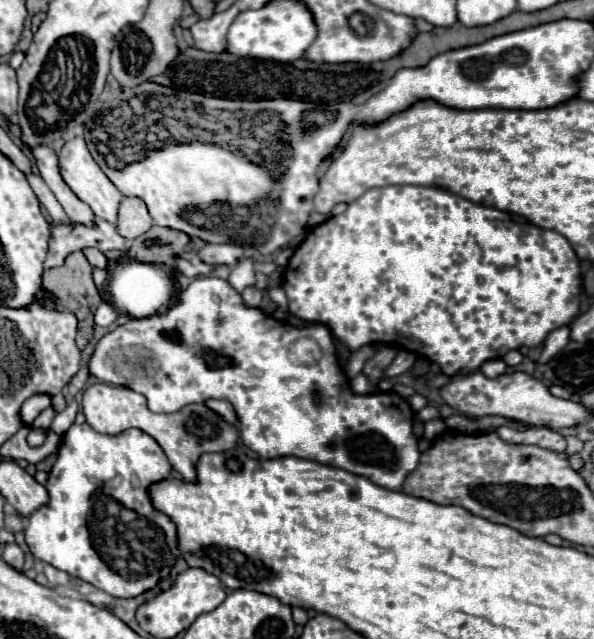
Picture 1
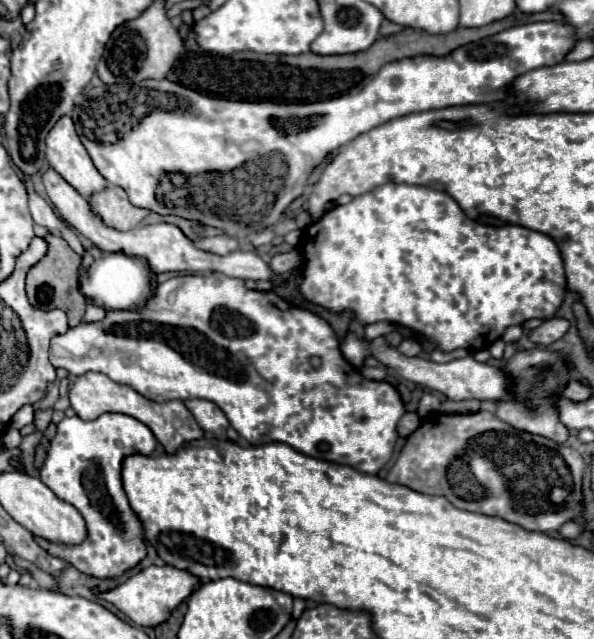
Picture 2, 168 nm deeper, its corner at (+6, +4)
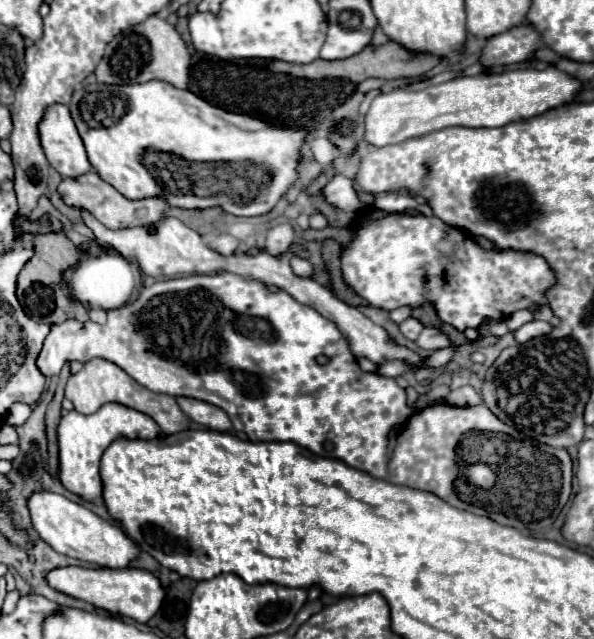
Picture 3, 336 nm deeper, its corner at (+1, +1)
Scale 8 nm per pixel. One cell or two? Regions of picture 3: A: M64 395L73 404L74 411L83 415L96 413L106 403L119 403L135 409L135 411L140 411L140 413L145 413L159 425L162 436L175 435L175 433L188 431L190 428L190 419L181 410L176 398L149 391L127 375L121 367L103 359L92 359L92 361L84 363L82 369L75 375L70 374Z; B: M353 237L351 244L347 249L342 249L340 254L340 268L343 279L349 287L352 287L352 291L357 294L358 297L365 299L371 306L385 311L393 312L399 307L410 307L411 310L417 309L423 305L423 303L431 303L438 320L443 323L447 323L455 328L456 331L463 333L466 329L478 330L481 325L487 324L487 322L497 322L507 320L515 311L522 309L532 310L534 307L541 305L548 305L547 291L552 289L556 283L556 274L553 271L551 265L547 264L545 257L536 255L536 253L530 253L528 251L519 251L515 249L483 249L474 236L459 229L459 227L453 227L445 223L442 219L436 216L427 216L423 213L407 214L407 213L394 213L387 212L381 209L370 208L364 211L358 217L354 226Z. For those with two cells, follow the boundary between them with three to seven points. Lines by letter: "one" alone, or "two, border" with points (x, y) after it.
A: one
B: one

